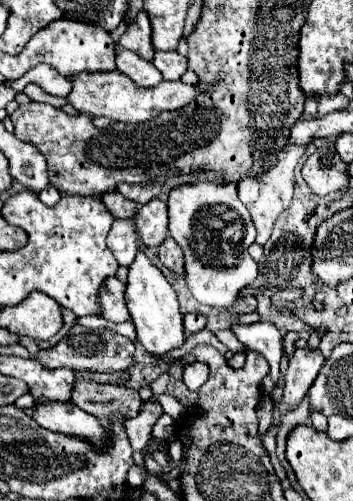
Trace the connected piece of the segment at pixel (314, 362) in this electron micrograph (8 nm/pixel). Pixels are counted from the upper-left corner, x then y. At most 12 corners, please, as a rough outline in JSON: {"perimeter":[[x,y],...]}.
{"perimeter":[[297,348],[289,360],[281,412],[305,396],[325,362],[319,350]]}

